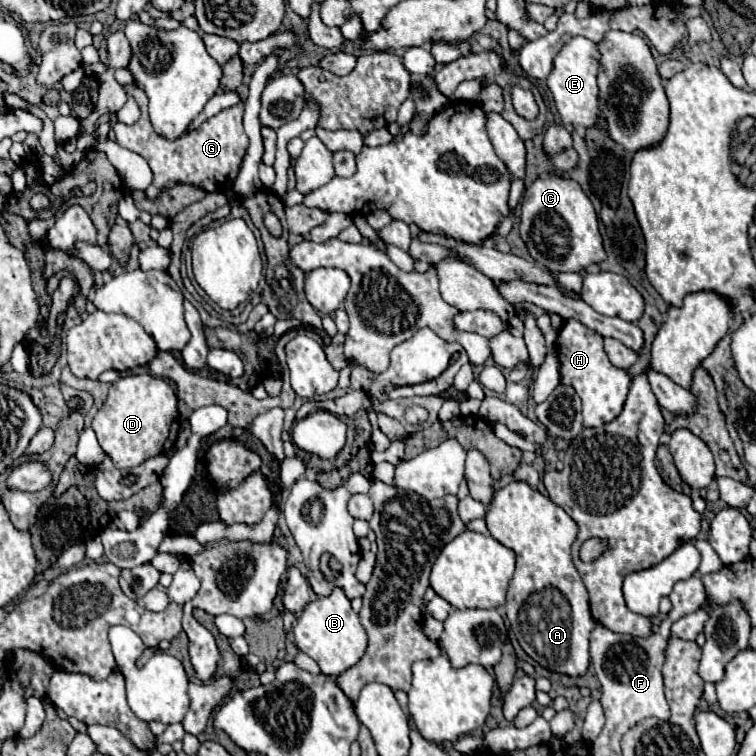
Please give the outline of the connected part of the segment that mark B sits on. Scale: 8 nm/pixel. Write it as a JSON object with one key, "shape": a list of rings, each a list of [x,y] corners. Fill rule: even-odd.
{"shape":[[[335,588],[331,596],[309,602],[299,614],[293,632],[297,648],[309,654],[319,664],[323,674],[331,676],[339,676],[351,666],[355,666],[363,658],[367,648],[367,632],[361,626],[359,616],[353,612],[349,598],[339,588]]]}

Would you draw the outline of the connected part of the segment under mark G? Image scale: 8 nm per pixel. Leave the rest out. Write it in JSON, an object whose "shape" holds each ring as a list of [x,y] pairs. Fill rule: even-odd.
{"shape":[[[125,86],[125,90],[131,92],[135,102],[139,104],[141,118],[133,126],[115,122],[113,132],[115,132],[119,146],[143,156],[149,162],[153,170],[153,184],[151,188],[145,190],[145,194],[149,198],[157,198],[161,188],[171,188],[177,182],[199,186],[205,192],[225,192],[227,186],[237,178],[239,166],[249,146],[249,140],[243,132],[243,104],[221,110],[213,118],[205,120],[197,130],[185,132],[177,140],[167,140],[153,130],[153,124],[147,114],[147,104],[149,104],[147,94],[135,86]]]}

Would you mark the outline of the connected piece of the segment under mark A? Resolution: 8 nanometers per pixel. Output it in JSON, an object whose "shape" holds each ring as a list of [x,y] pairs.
{"shape":[[[509,482],[505,488],[495,490],[491,510],[485,516],[487,528],[491,536],[501,542],[503,546],[511,548],[517,554],[517,570],[507,590],[507,618],[511,622],[511,630],[515,638],[519,640],[521,648],[543,668],[567,674],[573,678],[581,678],[587,674],[591,656],[589,656],[589,636],[595,630],[597,622],[593,620],[589,612],[589,600],[585,584],[573,566],[571,560],[571,544],[575,542],[579,534],[579,526],[573,522],[573,518],[553,504],[547,496],[539,494],[525,482]]]}

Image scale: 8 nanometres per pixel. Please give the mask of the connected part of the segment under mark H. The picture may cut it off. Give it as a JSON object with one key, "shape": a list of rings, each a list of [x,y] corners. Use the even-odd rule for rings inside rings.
{"shape":[[[565,320],[559,330],[555,348],[559,356],[561,384],[571,386],[583,402],[583,424],[589,428],[615,420],[615,416],[619,416],[619,412],[623,410],[623,400],[627,398],[631,374],[629,370],[617,368],[609,362],[603,350],[603,336],[581,324],[579,320]]]}

